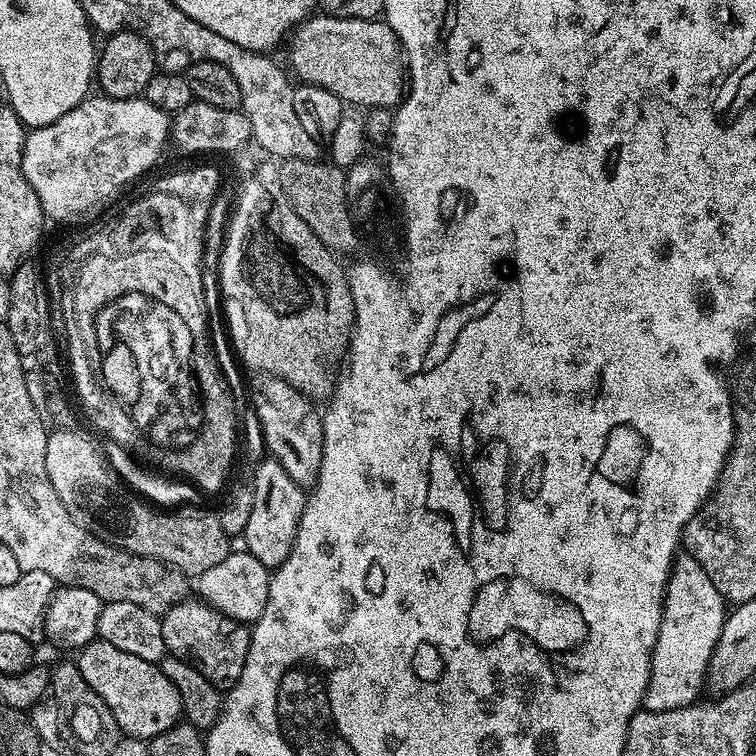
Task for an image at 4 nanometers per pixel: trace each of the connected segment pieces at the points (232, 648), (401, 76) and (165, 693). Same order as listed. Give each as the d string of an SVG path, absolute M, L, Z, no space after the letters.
M200 598L176 603L169 612L160 616L162 638L169 656L185 660L195 666L209 685L227 690L242 678L242 666L250 650L252 634L247 623L240 623Z
M312 14L291 33L291 71L300 75L307 84L318 84L330 90L348 106L359 106L367 110L374 107L395 109L406 95L406 57L400 47L400 40L394 30L383 19L338 18L327 14Z
M99 638L79 649L77 656L80 657L75 657L74 663L82 678L110 706L125 737L147 742L181 723L184 701L174 682L162 674L159 664L146 662L138 654L126 654L126 650L118 650L118 646L110 646L110 642Z

